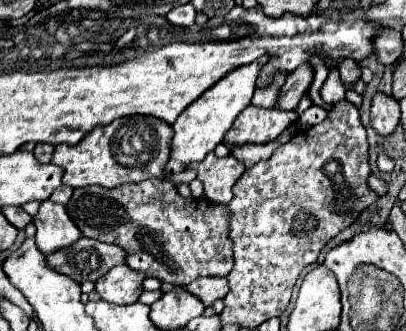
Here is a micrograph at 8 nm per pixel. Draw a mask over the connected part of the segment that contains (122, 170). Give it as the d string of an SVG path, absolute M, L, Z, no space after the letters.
M127 116L117 118L109 126L97 126L91 134L87 134L77 146L55 146L53 164L65 170L63 184L71 188L83 188L91 184L99 184L105 188L117 188L123 184L140 183L149 178L169 180L173 186L189 184L195 180L194 169L183 170L177 176L165 172L165 164L169 160L169 144L171 144L173 128L171 124L153 118L153 116Z

